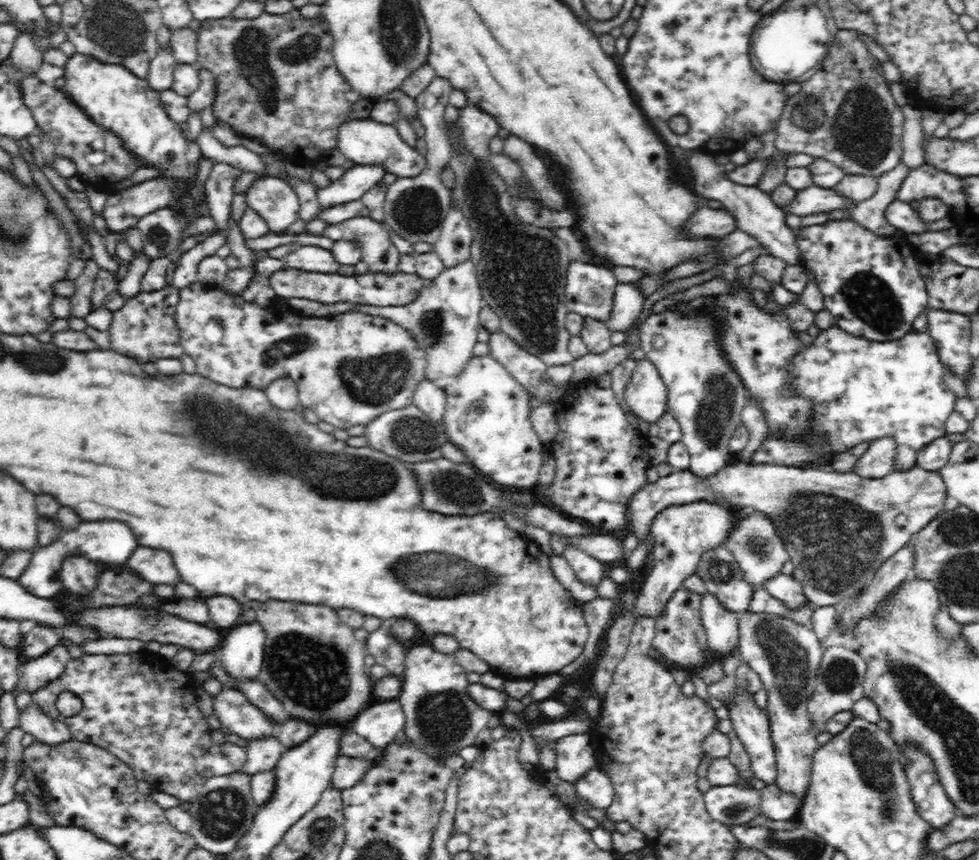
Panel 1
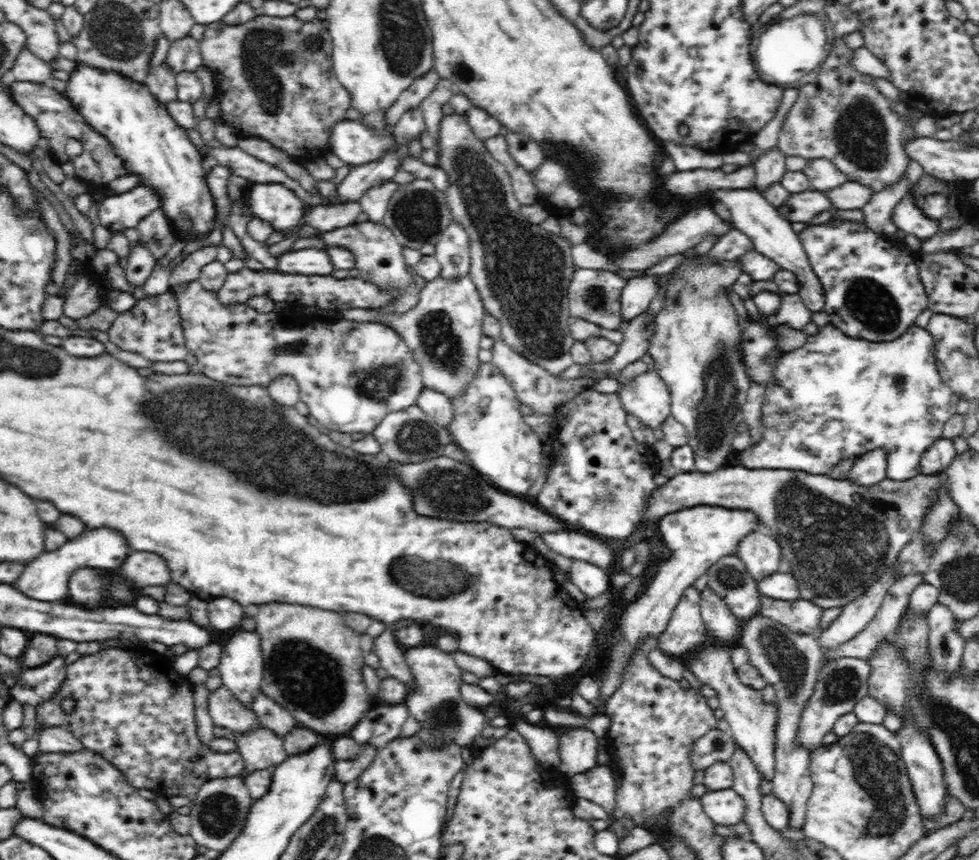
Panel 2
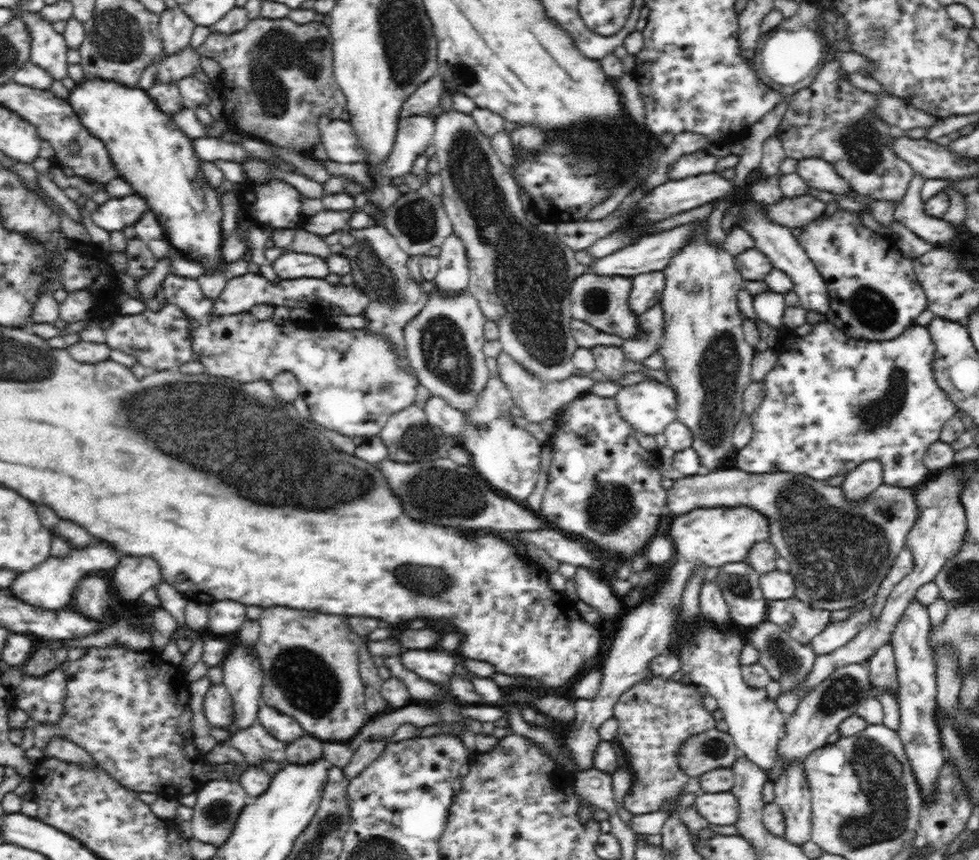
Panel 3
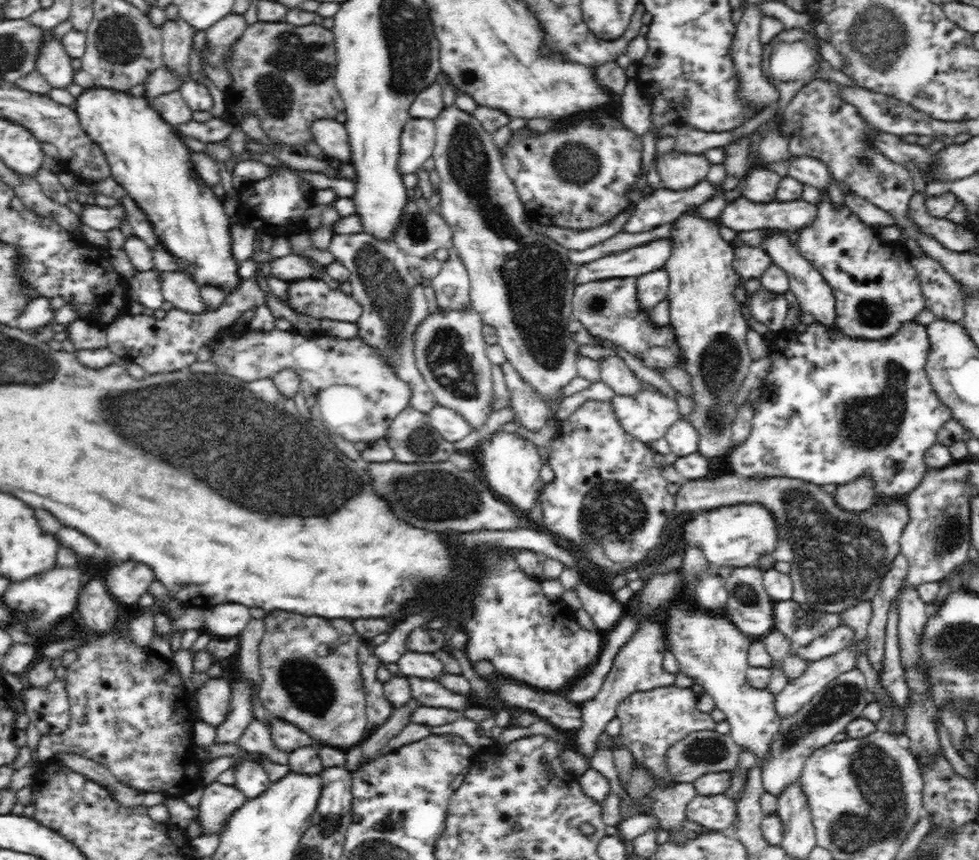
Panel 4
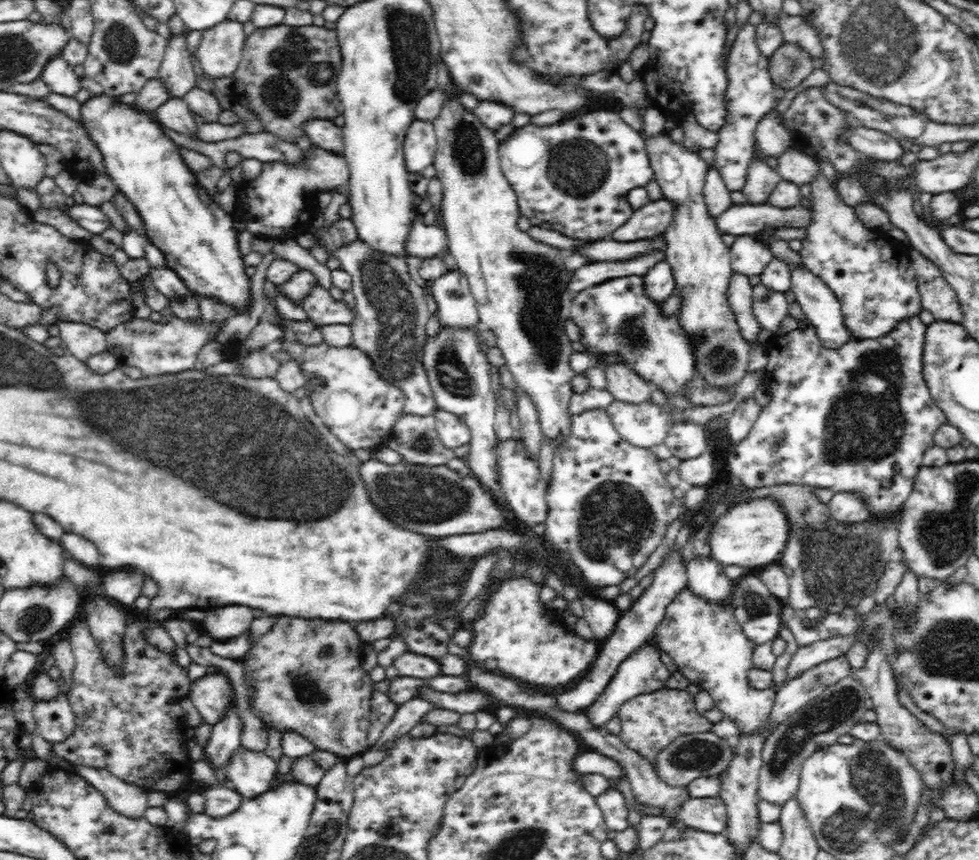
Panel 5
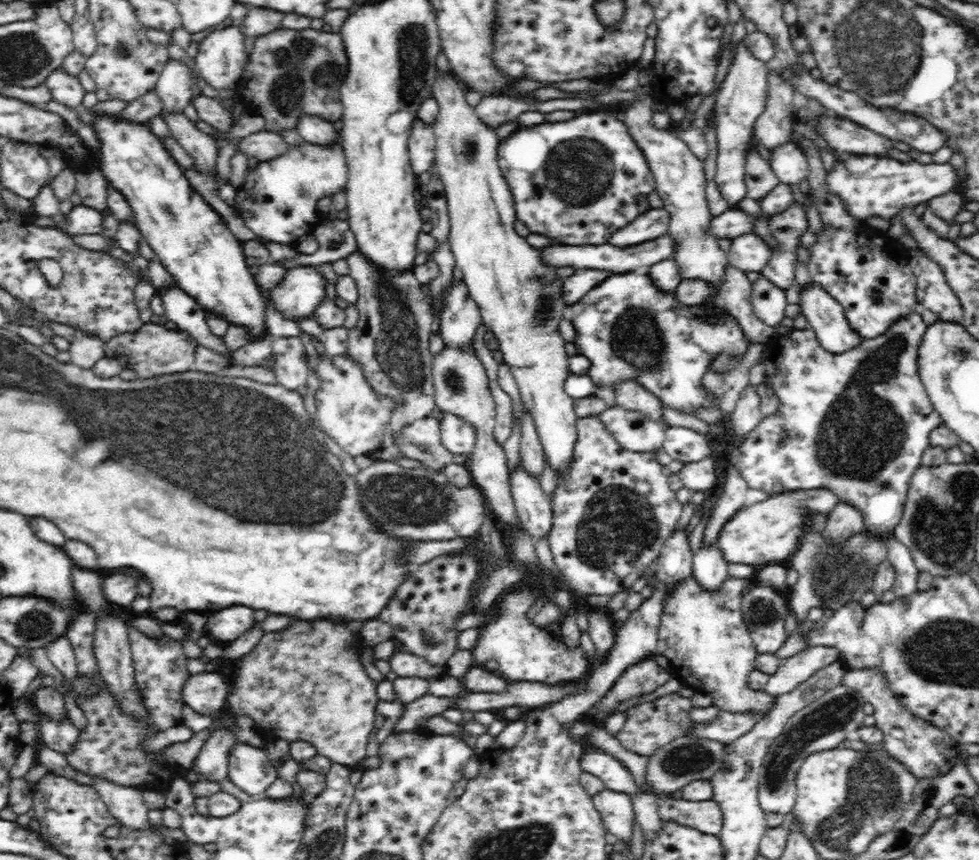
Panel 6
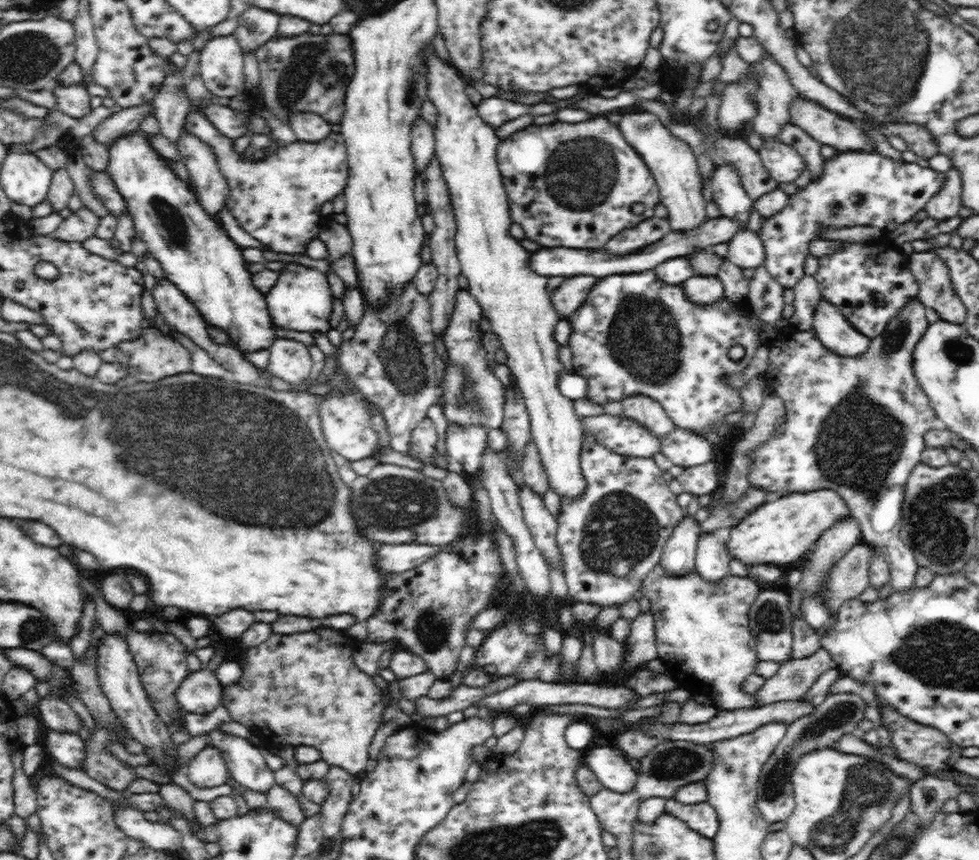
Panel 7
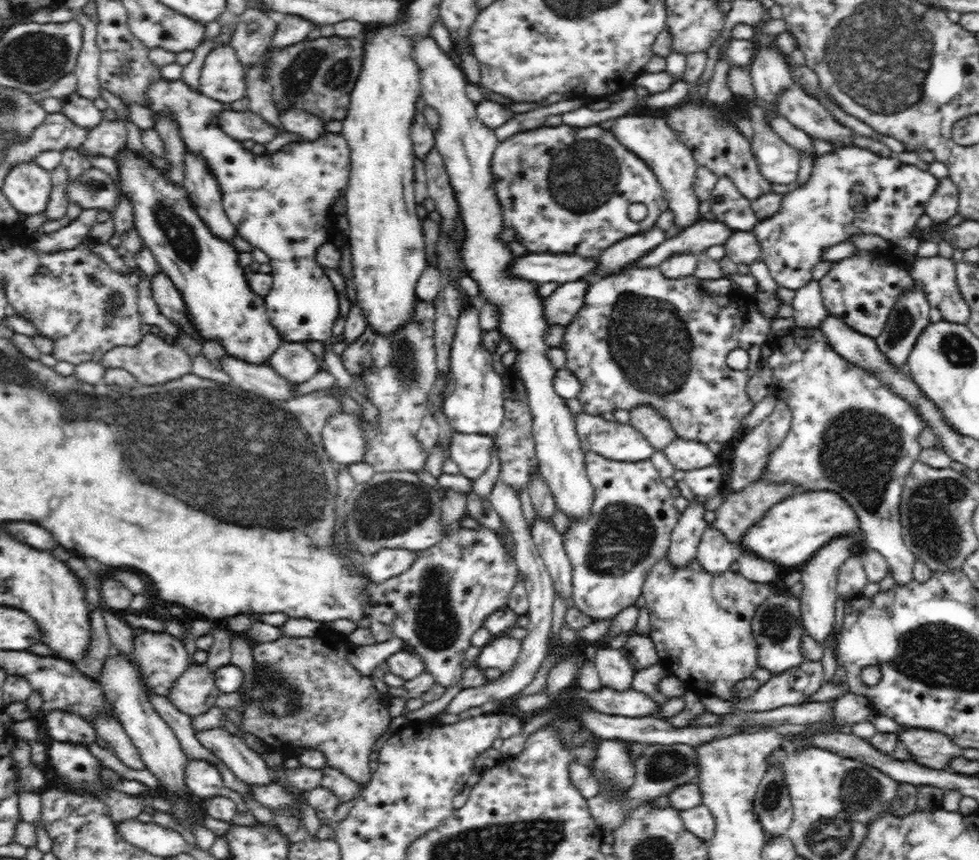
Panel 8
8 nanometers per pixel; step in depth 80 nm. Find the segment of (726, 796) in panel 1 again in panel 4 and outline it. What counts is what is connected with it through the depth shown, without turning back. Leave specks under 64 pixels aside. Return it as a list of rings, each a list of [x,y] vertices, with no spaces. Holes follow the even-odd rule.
[[[725,793],[714,796],[696,795],[686,807],[685,818],[696,820],[708,830],[732,832],[737,804]]]

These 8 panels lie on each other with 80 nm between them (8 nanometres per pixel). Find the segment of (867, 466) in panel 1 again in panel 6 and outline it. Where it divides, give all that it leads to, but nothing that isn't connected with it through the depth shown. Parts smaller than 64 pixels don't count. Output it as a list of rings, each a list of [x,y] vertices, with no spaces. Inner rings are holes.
[[[842,499],[839,500],[839,504],[835,506],[833,512],[828,515],[826,525],[826,530],[823,533],[824,536],[828,537],[830,543],[846,541],[852,538],[854,534],[865,530],[862,513]]]

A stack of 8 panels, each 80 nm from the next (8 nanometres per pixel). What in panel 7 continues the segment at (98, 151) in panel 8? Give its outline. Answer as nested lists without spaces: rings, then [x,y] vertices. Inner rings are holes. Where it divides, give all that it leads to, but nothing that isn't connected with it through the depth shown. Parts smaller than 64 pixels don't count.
[[[153,102],[138,106],[120,109],[117,113],[102,120],[91,132],[91,135],[105,147],[111,145],[111,141],[122,136],[124,132],[136,130],[146,115],[155,111]]]

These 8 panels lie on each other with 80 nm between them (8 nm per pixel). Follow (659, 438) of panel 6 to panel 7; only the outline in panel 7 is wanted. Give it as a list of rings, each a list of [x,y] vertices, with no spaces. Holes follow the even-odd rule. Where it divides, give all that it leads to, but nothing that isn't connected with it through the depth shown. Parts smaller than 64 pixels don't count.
[[[607,413],[595,416],[581,417],[583,432],[592,433],[602,446],[610,449],[610,452],[622,454],[622,456],[654,456],[661,452],[662,440],[650,432],[644,424],[633,417],[616,417]]]

